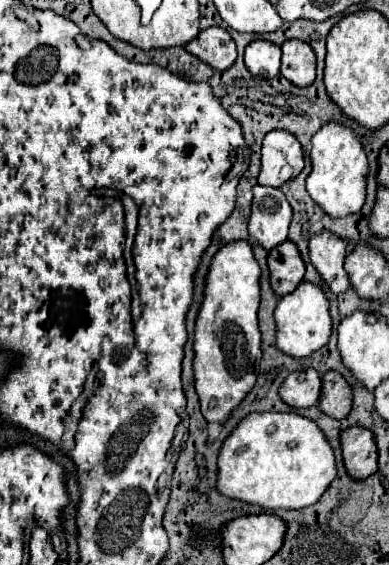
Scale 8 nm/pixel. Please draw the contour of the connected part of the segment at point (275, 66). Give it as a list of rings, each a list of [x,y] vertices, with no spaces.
[[[255,40],[245,48],[245,66],[253,76],[273,78],[279,74],[281,50],[273,42]]]

